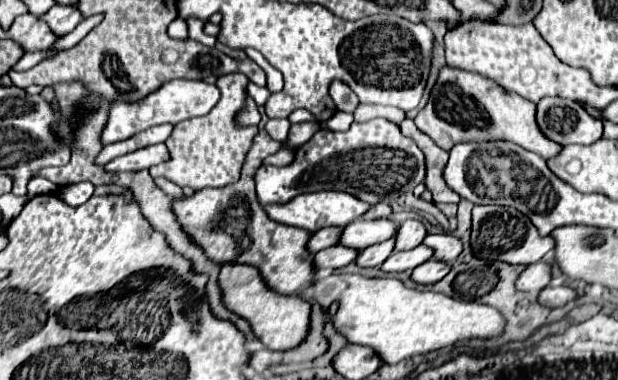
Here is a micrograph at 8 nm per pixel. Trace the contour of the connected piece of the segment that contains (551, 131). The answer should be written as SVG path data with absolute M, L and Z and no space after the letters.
M544 97L536 109L540 131L558 145L590 145L602 137L602 121L590 117L576 101Z

